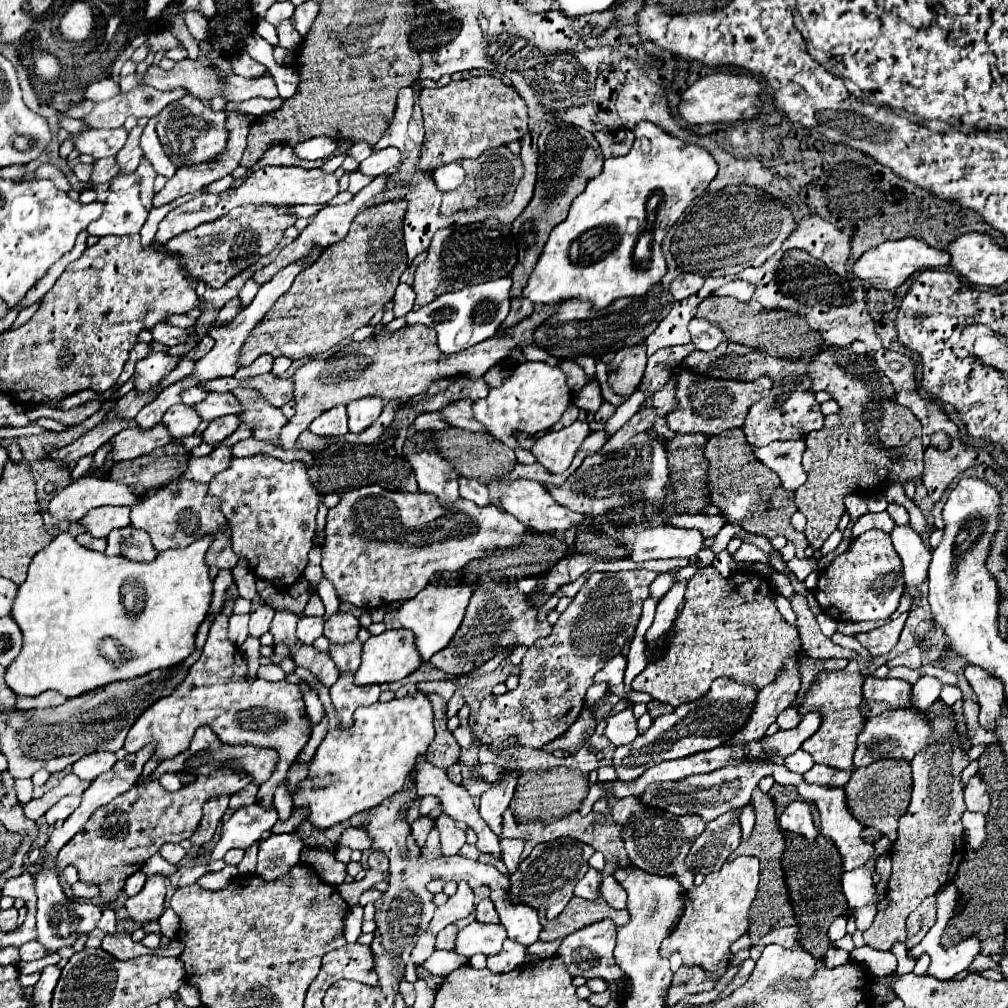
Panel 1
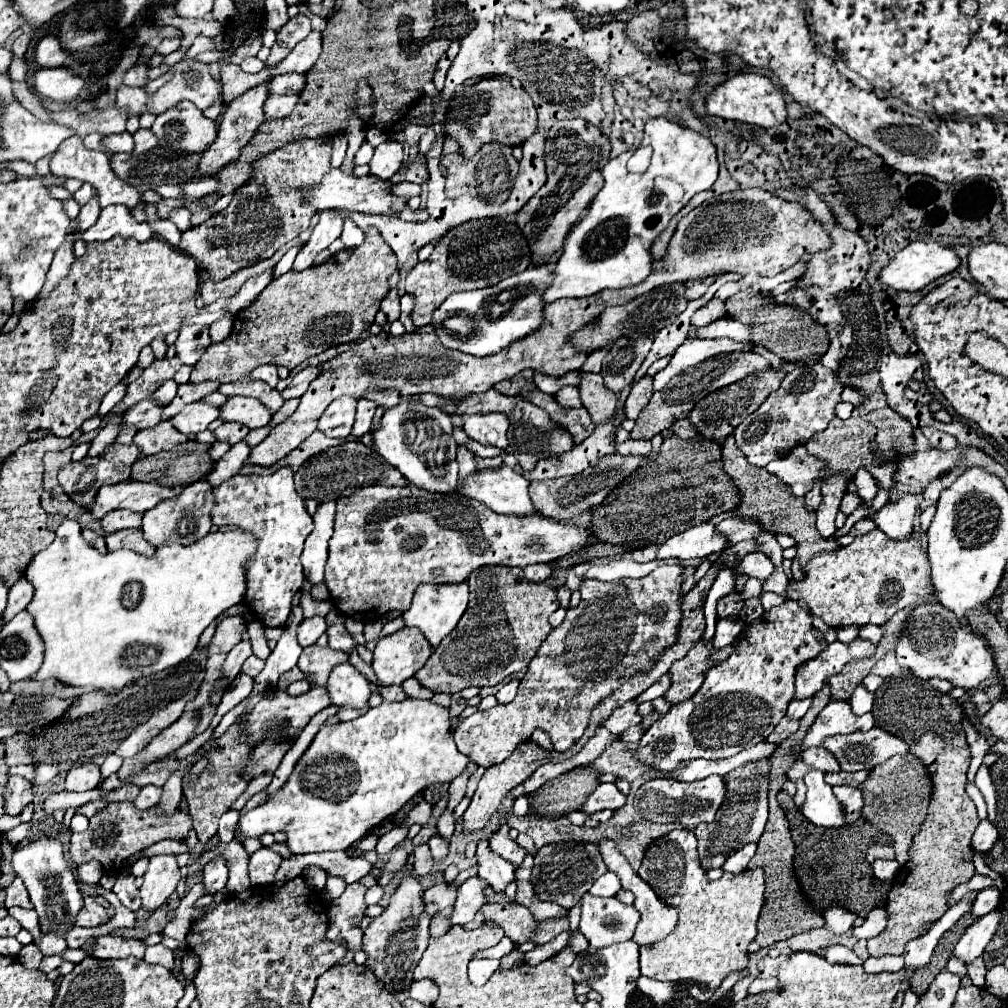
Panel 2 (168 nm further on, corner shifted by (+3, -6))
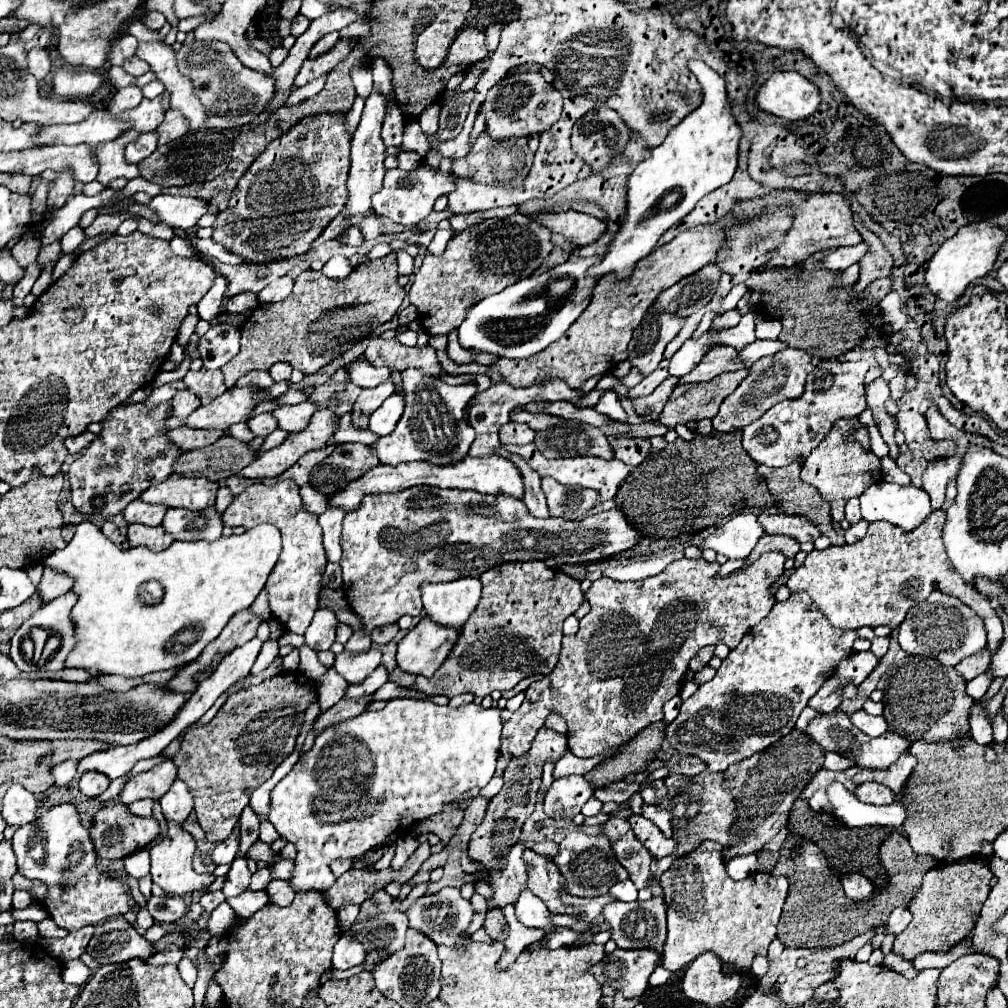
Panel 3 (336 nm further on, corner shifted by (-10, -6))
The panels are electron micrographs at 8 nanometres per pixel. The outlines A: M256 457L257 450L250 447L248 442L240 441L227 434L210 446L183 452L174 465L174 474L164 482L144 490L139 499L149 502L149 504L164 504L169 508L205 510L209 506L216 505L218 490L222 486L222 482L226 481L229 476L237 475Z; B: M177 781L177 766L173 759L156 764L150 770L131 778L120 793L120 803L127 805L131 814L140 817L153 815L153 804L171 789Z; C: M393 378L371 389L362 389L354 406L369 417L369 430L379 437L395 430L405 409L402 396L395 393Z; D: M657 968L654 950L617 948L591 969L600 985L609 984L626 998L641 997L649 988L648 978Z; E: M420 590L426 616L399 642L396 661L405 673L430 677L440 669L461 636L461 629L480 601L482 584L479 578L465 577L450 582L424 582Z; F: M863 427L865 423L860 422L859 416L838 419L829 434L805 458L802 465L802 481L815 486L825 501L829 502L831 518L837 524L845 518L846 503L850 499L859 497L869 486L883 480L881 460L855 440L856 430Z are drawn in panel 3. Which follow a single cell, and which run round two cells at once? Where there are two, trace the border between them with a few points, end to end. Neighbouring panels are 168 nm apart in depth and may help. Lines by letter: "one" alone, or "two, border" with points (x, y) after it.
A: two, border (174, 473), (194, 477), (207, 477), (221, 483)
B: two, border (154, 801), (150, 798), (142, 798), (131, 801), (127, 805)
C: two, border (394, 393), (381, 404), (368, 416)
D: one
E: two, border (426, 616), (429, 616), (437, 624), (447, 625), (460, 630)
F: one

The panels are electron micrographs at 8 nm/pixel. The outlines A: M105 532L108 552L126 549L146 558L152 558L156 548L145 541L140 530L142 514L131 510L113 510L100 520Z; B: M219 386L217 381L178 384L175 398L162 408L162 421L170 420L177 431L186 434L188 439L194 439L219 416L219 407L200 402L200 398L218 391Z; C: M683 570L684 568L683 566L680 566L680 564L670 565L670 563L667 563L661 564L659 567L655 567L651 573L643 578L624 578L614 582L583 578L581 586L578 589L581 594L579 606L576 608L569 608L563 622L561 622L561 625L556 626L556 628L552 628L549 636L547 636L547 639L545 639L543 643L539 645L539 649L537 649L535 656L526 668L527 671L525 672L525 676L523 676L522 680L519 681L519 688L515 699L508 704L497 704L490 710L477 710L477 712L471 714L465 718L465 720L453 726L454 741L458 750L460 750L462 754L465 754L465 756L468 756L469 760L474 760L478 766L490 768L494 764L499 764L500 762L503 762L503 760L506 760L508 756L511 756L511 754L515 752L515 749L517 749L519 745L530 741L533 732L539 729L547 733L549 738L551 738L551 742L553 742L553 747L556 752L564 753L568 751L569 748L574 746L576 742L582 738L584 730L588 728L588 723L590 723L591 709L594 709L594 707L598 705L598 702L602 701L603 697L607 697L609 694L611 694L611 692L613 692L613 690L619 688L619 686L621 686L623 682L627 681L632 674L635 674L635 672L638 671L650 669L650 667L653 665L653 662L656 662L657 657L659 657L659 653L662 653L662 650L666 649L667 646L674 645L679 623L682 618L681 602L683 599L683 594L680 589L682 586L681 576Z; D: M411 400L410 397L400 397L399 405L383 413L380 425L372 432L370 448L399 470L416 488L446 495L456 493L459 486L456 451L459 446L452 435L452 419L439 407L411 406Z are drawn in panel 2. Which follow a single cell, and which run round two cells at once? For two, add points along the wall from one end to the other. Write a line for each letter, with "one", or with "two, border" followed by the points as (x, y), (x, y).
A: two, border (139, 529), (119, 529), (105, 534)
B: two, border (199, 401), (195, 400), (187, 404), (169, 419)
C: one
D: one

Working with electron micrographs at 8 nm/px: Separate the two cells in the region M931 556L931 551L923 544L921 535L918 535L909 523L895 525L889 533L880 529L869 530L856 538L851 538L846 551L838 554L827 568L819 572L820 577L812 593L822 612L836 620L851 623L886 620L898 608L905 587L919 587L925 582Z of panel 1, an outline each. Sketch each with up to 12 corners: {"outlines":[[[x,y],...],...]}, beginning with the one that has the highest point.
{"outlines":[[[909,523],[889,534],[903,562],[905,587],[922,586],[932,554]],[[880,529],[851,538],[812,593],[839,621],[886,620],[905,592]]]}

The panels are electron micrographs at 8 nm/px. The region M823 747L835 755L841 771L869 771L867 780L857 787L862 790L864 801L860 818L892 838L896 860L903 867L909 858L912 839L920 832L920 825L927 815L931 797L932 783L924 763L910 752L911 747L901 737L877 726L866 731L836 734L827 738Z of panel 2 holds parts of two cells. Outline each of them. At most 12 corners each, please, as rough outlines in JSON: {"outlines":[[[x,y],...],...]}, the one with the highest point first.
{"outlines":[[[877,726],[823,742],[841,771],[870,771],[909,753],[897,734]],[[910,751],[870,770],[860,818],[903,867],[932,783]]]}

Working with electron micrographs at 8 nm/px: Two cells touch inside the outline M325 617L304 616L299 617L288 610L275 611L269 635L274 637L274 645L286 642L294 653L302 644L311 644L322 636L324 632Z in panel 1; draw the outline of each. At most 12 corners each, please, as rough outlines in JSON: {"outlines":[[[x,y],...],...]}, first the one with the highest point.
{"outlines":[[[275,611],[269,635],[274,645],[286,642],[293,653],[302,646],[295,635],[299,616]],[[299,617],[295,632],[302,644],[322,636],[325,617]]]}

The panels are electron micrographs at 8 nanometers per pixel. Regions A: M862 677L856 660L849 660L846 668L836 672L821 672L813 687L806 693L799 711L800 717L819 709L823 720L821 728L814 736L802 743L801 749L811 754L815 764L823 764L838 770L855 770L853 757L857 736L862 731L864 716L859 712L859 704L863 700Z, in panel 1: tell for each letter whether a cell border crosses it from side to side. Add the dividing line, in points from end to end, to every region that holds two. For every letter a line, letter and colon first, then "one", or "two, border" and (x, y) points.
A: one

